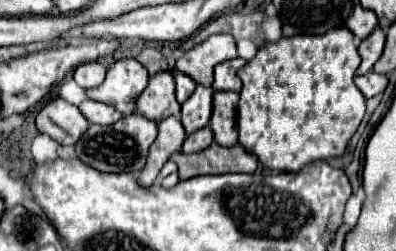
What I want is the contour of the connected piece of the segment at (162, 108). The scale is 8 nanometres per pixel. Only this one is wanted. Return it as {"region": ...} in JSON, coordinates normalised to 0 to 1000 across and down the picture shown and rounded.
{"region":[[[396,287],[376,311],[371,351],[341,406],[341,446],[371,462],[386,486],[407,486],[422,462],[447,462],[452,406],[442,398],[442,319],[432,287]]]}

